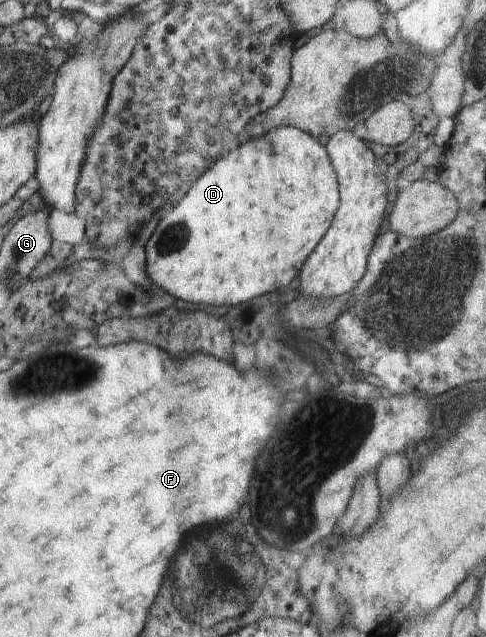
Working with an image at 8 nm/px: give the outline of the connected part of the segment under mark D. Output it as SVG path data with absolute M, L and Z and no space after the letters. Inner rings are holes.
M291 126L273 128L259 137L248 139L246 142L231 147L207 171L197 174L174 203L162 213L160 222L154 229L154 234L146 243L146 270L151 281L159 289L177 297L185 307L187 307L187 302L188 307L237 305L268 293L279 292L281 287L286 290L291 279L301 271L303 263L317 247L321 237L325 235L325 231L329 229L335 211L339 207L338 179L335 177L335 173L325 147L319 145L318 140L311 134Z

